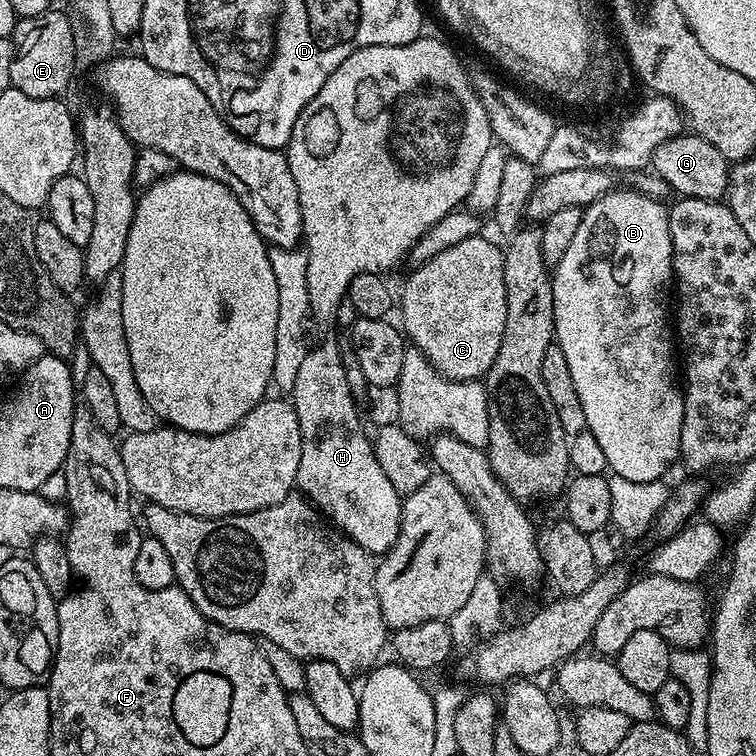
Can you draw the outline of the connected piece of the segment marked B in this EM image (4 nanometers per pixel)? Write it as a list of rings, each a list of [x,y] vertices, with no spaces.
[[[613,190],[599,196],[581,211],[578,230],[574,230],[574,238],[570,238],[566,254],[562,254],[551,273],[556,319],[554,340],[562,354],[566,354],[578,398],[582,398],[587,431],[598,438],[613,473],[642,483],[661,479],[664,464],[679,457],[684,398],[681,389],[674,386],[674,377],[664,376],[664,372],[660,372],[660,376],[604,376],[604,344],[612,348],[612,340],[624,340],[624,344],[628,344],[628,340],[648,340],[648,336],[656,336],[656,332],[660,332],[660,328],[640,328],[640,332],[636,332],[636,304],[640,304],[636,296],[648,296],[648,292],[636,292],[636,276],[648,276],[648,268],[652,268],[652,276],[656,276],[656,280],[640,280],[640,284],[660,284],[660,280],[671,281],[674,276],[668,208],[660,204],[663,203],[659,199],[639,190]]]

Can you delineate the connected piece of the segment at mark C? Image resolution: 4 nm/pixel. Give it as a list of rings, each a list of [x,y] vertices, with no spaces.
[[[477,234],[458,242],[458,246],[450,246],[450,250],[442,250],[442,254],[438,254],[438,258],[430,258],[430,262],[419,265],[413,272],[416,273],[409,278],[404,293],[398,296],[398,312],[400,308],[400,316],[404,319],[402,331],[410,341],[411,347],[415,351],[421,352],[438,369],[445,380],[479,381],[490,370],[490,366],[494,362],[494,354],[498,354],[498,346],[502,346],[502,330],[506,330],[506,282],[504,281],[504,254],[501,245],[491,244],[484,234]]]

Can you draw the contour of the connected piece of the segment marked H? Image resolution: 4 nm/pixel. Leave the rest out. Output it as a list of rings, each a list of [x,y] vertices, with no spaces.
[[[337,337],[324,339],[316,348],[311,347],[309,352],[303,356],[300,366],[298,366],[297,381],[294,382],[290,393],[290,402],[298,414],[299,428],[303,434],[304,442],[302,448],[302,458],[299,459],[298,474],[296,475],[297,487],[301,493],[315,506],[317,509],[344,535],[351,537],[352,540],[358,542],[363,549],[371,552],[373,555],[381,555],[392,548],[393,543],[397,540],[398,530],[400,529],[401,503],[402,498],[394,490],[394,486],[390,484],[390,480],[386,478],[386,474],[382,474],[382,468],[378,464],[376,452],[372,448],[371,439],[366,436],[360,418],[358,416],[358,406],[353,401],[350,387],[348,386],[342,359],[339,352],[339,339]]]

